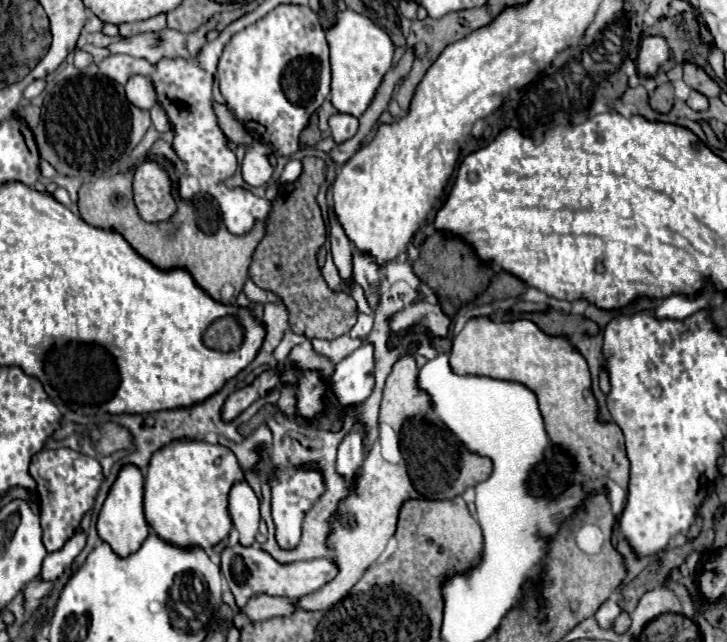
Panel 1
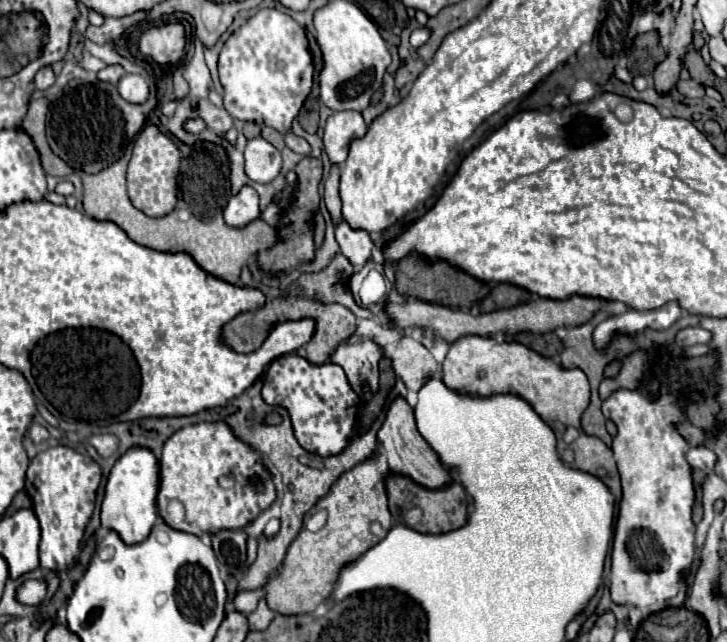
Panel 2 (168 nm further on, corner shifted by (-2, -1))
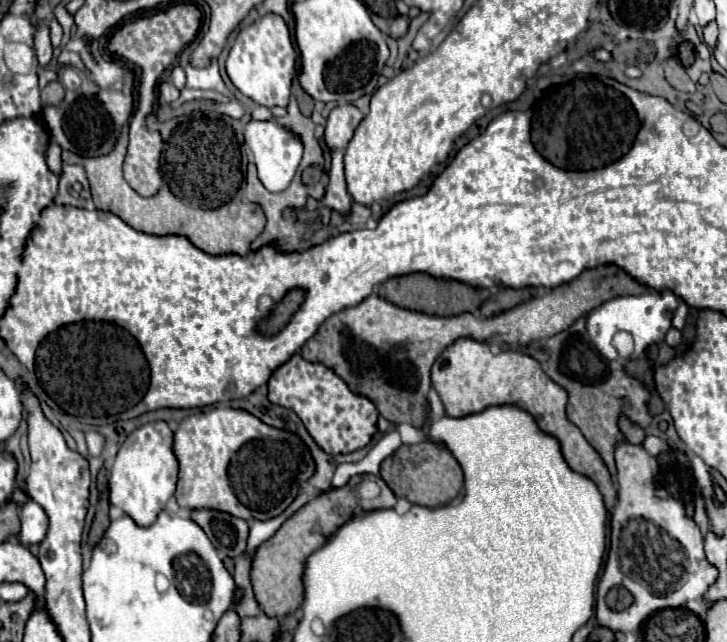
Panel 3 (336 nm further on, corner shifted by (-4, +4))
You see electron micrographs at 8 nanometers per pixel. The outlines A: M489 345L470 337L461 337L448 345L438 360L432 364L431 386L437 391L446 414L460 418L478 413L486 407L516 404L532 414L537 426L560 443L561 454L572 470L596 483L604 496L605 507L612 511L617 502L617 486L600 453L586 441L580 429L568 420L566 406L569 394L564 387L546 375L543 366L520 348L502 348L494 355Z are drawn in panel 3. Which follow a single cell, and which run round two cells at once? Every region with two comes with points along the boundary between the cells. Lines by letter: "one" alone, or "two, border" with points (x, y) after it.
A: one

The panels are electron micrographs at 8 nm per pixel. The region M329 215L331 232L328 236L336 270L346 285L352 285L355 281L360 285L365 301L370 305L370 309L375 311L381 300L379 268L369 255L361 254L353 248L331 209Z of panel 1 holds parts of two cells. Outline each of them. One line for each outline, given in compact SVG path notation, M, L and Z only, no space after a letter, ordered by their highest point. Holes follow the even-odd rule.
M331 209L329 215L331 232L328 236L332 245L331 257L338 274L342 278L341 280L346 285L352 285L355 282L355 276L353 275L353 245L344 234L344 230L338 224L338 220Z
M353 248L353 275L356 283L362 288L365 301L372 311L379 307L381 300L381 276L378 269L369 255L361 254Z

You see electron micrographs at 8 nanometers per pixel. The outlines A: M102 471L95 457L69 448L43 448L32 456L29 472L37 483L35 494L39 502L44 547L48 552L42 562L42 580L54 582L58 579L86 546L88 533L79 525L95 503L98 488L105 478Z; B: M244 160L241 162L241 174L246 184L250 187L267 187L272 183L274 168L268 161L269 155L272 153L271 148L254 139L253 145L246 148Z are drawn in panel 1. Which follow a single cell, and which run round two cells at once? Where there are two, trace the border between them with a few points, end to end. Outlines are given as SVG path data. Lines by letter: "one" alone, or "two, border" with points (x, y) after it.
A: two, border (78, 525), (57, 550), (48, 553)
B: one

